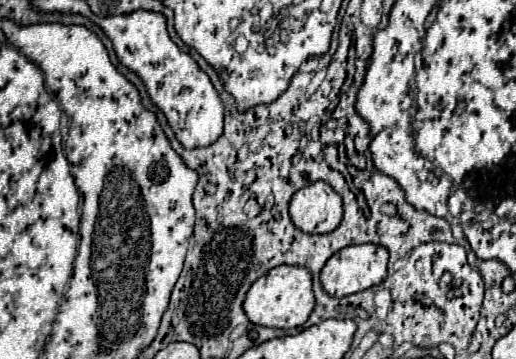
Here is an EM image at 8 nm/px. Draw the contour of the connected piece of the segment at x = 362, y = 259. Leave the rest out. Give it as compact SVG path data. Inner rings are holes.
M366 243L366 245L344 247L334 257L330 257L328 263L322 269L320 281L322 281L322 287L328 295L346 297L346 295L352 295L352 293L366 291L374 285L380 285L386 279L386 273L388 273L388 251L382 245Z

